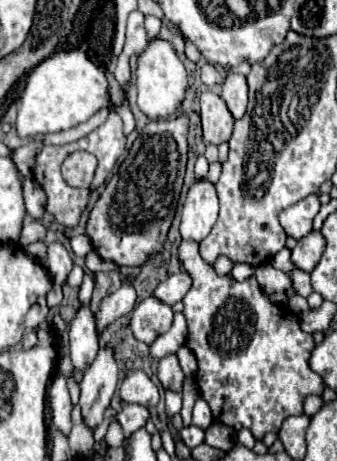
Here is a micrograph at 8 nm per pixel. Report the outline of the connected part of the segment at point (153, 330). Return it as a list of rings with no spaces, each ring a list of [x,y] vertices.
[[[148,296],[134,308],[130,326],[138,340],[152,344],[160,334],[164,334],[172,326],[172,318],[174,312],[168,304],[160,302],[154,296]]]

